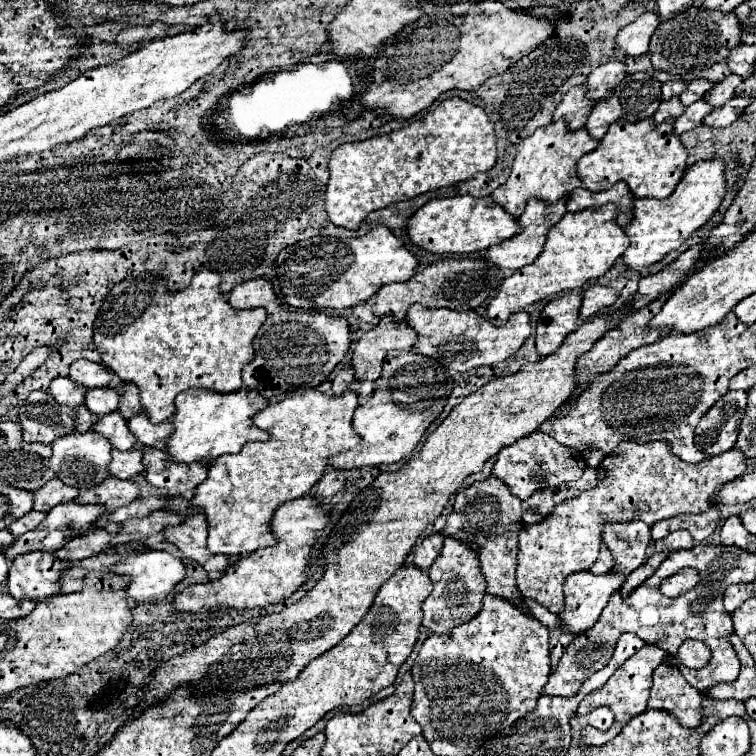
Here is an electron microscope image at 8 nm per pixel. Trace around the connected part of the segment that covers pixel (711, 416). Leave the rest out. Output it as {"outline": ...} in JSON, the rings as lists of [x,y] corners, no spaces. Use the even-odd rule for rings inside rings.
{"outline":[[[729,390],[725,396],[721,396],[697,424],[695,446],[707,456],[717,456],[731,450],[737,442],[739,424],[745,416],[745,408],[745,390]]]}

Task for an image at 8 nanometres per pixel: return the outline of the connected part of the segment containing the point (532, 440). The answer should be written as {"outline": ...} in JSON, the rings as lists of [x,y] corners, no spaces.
{"outline":[[[533,432],[527,438],[517,440],[515,444],[503,448],[497,454],[493,474],[509,486],[513,496],[527,500],[537,490],[551,488],[551,486],[557,486],[557,484],[569,482],[569,480],[579,480],[579,476],[583,474],[585,468],[587,468],[587,464],[579,450],[559,444],[553,436],[549,436],[545,432]]]}

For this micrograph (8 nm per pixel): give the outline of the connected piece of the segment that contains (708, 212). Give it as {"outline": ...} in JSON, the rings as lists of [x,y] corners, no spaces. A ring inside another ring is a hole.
{"outline":[[[719,156],[691,166],[669,198],[665,200],[637,198],[633,220],[625,228],[631,246],[621,256],[623,262],[629,268],[639,270],[663,260],[665,254],[677,250],[697,228],[701,228],[717,212],[723,198],[725,198],[725,160]]]}

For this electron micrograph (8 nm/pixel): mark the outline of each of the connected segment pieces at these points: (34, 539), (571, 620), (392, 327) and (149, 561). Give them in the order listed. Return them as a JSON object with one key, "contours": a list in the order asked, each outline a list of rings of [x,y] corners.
{"contours":[[[[79,502],[59,504],[59,506],[55,506],[47,514],[47,518],[43,520],[43,524],[39,524],[39,528],[35,528],[35,532],[27,532],[27,534],[19,536],[15,540],[15,544],[11,544],[11,548],[5,548],[3,550],[3,554],[9,560],[15,560],[19,554],[27,554],[27,552],[35,552],[35,550],[55,552],[55,550],[63,548],[71,538],[81,536],[81,534],[87,534],[103,514],[109,514],[109,510],[103,504],[79,504]]],[[[581,570],[581,572],[575,572],[575,574],[567,576],[567,580],[563,584],[565,606],[563,606],[561,614],[559,614],[559,622],[565,628],[565,632],[579,634],[579,632],[589,630],[597,622],[601,610],[607,606],[609,596],[621,588],[625,578],[627,576],[623,576],[619,572],[609,572],[609,574],[603,574],[603,576],[595,576],[589,570]]],[[[383,316],[381,322],[363,334],[357,342],[351,366],[355,368],[355,376],[359,382],[377,380],[381,376],[381,366],[389,350],[411,350],[417,342],[417,332],[405,320],[395,320],[391,316]]],[[[145,550],[143,554],[133,556],[129,562],[115,564],[115,568],[111,570],[131,578],[127,596],[137,604],[157,604],[165,600],[187,574],[181,558],[157,550]]]]}

